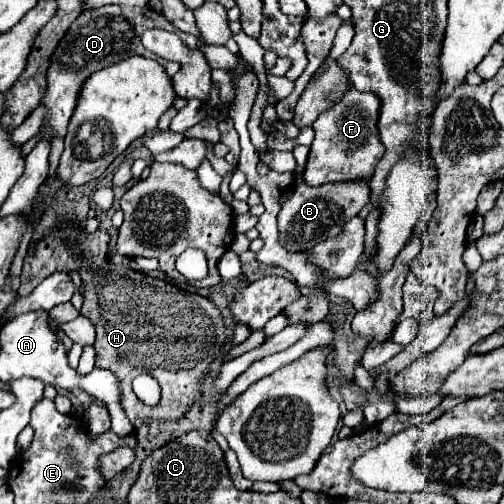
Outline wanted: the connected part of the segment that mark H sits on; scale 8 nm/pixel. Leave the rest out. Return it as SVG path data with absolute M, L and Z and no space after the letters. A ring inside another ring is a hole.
M72 221L58 225L58 229L54 227L28 249L18 297L30 295L46 279L46 273L78 271L84 283L80 315L88 317L96 327L96 367L108 369L120 379L120 403L130 423L140 427L140 423L150 421L174 421L198 399L206 369L216 357L216 349L222 349L226 343L220 311L210 299L180 291L172 283L138 273L128 265L108 265L108 241L102 241L102 233L106 231L86 233L86 229ZM204 339L216 339L218 345L204 343ZM140 373L156 377L162 387L162 399L154 407L144 405L132 395L132 379Z

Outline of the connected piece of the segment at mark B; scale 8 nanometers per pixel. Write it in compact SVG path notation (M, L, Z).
M304 181L294 185L292 195L282 203L278 213L278 241L284 249L292 253L310 251L318 241L326 241L336 237L346 221L360 213L360 209L368 203L370 187L366 181L350 181L342 185L322 185L310 187Z

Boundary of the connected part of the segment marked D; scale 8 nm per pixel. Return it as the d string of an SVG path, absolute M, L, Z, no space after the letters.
M106 5L92 11L82 11L82 15L68 27L66 35L60 39L58 47L50 57L50 67L46 73L46 93L42 97L42 105L46 109L44 121L40 125L40 139L52 141L54 137L66 135L66 125L74 113L74 105L78 101L78 89L82 81L86 81L92 73L114 65L132 53L156 59L154 53L146 51L140 37L146 29L166 29L180 35L180 39L190 47L196 49L196 37L184 31L176 31L172 23L168 23L160 13L152 11L150 7L122 7L122 5Z

